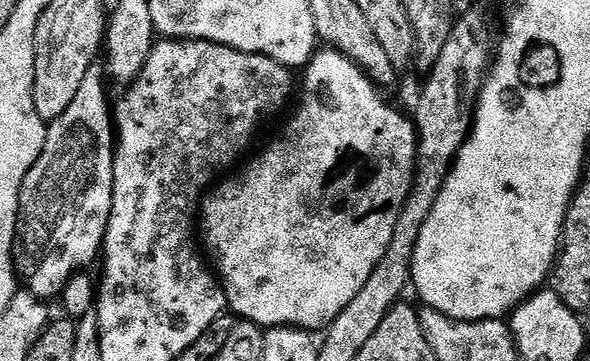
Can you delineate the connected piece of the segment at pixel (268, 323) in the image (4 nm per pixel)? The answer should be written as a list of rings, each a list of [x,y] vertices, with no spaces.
[[[328,47],[315,51],[300,76],[298,109],[295,110],[294,117],[287,122],[282,136],[276,137],[259,156],[251,155],[245,161],[247,164],[241,165],[242,172],[235,171],[230,174],[235,176],[227,175],[205,193],[200,205],[200,232],[201,235],[202,232],[206,235],[206,248],[211,256],[209,259],[211,261],[214,259],[218,263],[216,272],[220,277],[222,289],[226,291],[227,309],[239,321],[247,320],[263,330],[267,328],[325,329],[338,317],[340,310],[344,310],[344,306],[348,306],[348,302],[352,302],[352,298],[360,294],[364,282],[368,282],[372,270],[376,270],[376,262],[384,258],[384,250],[388,250],[388,242],[392,242],[392,230],[396,227],[396,218],[400,218],[400,210],[404,210],[404,202],[414,181],[414,165],[418,162],[418,133],[413,119],[407,113],[405,116],[400,109],[393,108],[378,92],[381,92],[379,85],[369,80],[344,54]]]

